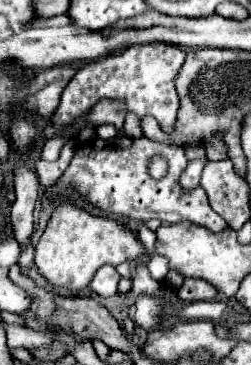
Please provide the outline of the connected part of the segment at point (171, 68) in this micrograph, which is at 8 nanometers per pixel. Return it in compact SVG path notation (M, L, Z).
M150 42L130 46L120 54L106 56L100 62L84 64L62 94L60 106L52 118L54 128L60 132L72 126L102 98L122 98L126 100L128 112L136 112L140 118L154 116L158 124L174 124L178 112L178 94L174 88L174 78L182 68L184 58L186 54L178 46L170 46L164 42Z

